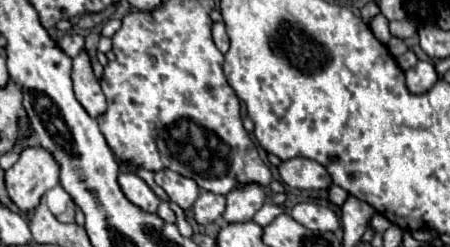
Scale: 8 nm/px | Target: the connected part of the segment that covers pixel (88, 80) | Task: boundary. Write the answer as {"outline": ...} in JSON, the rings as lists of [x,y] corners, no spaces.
{"outline":[[[85,48],[73,58],[71,78],[73,78],[75,96],[77,96],[77,100],[81,102],[81,106],[83,106],[93,118],[97,118],[99,114],[103,114],[105,108],[107,108],[107,100],[105,100],[105,94],[103,94],[103,90],[101,90],[99,80],[97,80],[95,74],[93,74],[91,56],[89,56],[89,52],[87,52]]]}

